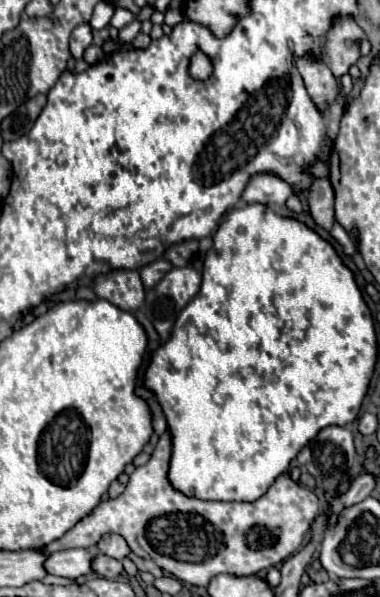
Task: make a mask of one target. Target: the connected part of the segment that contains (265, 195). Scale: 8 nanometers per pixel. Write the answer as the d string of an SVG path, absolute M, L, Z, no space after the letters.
M257 174L249 180L241 200L245 204L267 204L267 206L283 206L285 200L291 194L291 186L287 182L283 182L281 178L273 176L273 174Z

